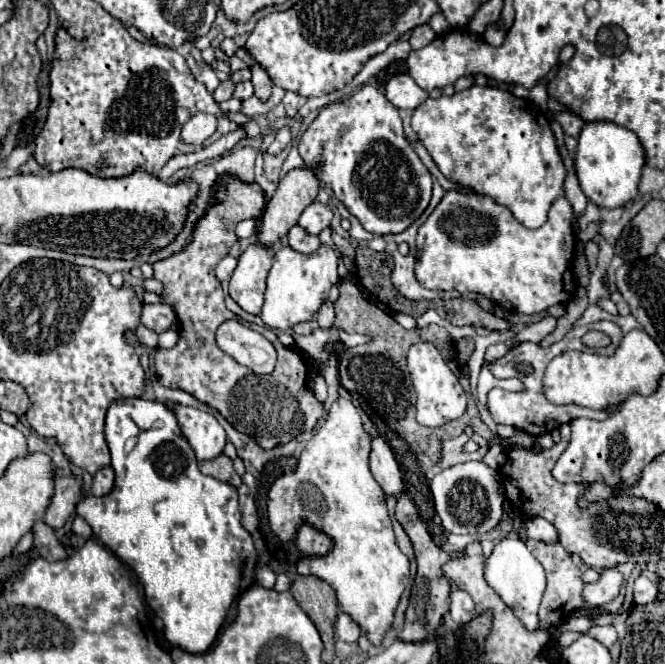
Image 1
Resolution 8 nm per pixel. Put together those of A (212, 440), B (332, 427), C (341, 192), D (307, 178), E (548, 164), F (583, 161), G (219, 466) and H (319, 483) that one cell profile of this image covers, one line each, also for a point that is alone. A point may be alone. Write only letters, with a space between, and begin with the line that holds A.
A
B H
C
D
E
F
G

